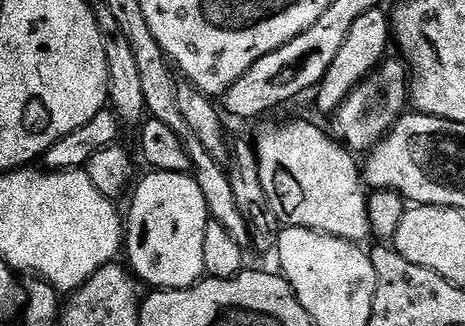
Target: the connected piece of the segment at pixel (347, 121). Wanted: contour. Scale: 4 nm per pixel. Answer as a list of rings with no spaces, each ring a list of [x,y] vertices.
[[[387,58],[379,64],[376,71],[360,81],[336,109],[330,131],[334,139],[346,145],[352,153],[366,154],[391,133],[391,129],[402,119],[408,108],[409,69],[402,59]]]

